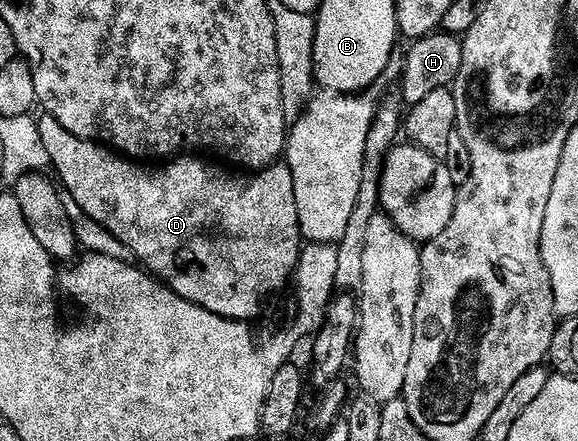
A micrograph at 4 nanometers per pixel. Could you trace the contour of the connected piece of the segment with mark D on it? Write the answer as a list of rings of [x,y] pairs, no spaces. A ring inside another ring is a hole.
[[[45,114],[37,117],[38,129],[40,130],[40,142],[44,142],[44,150],[50,159],[52,172],[62,179],[61,187],[66,187],[65,195],[74,199],[74,204],[90,220],[95,220],[106,232],[111,232],[132,255],[133,259],[145,271],[149,272],[155,280],[162,281],[166,287],[171,288],[176,295],[208,310],[217,316],[223,316],[229,320],[240,320],[251,322],[262,312],[262,307],[266,304],[266,299],[273,292],[278,292],[282,287],[287,287],[288,281],[293,277],[294,267],[298,264],[298,253],[304,247],[304,237],[300,218],[296,210],[296,186],[292,182],[292,170],[286,163],[279,162],[271,164],[270,167],[255,171],[253,174],[238,174],[242,176],[229,176],[222,168],[217,168],[214,164],[209,164],[206,160],[197,160],[197,155],[183,154],[161,166],[143,166],[133,159],[127,158],[93,140],[82,140],[76,134],[64,130],[56,118]]]

